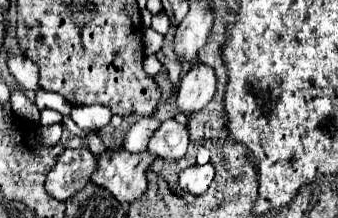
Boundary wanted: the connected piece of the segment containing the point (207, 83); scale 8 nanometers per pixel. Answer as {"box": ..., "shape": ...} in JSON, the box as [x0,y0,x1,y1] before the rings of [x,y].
{"box":[177,65,215,115],"shape":[[[193,65],[179,81],[177,107],[191,115],[193,111],[203,109],[215,95],[215,73],[209,65]]]}

